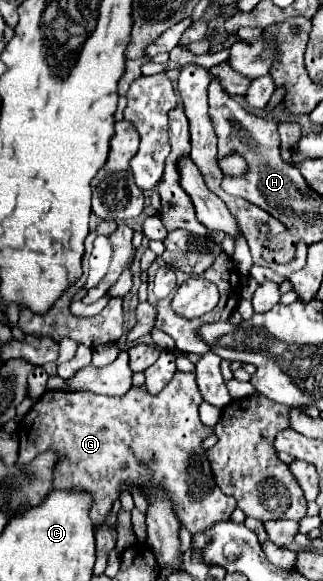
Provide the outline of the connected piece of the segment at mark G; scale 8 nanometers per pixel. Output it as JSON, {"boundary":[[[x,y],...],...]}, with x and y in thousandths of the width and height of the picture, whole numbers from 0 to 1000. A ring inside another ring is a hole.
{"boundary":[[[545,640],[539,644],[539,651],[526,654],[526,661],[495,675],[495,678],[483,678],[483,682],[464,682],[458,678],[458,671],[446,668],[446,664],[409,664],[384,682],[372,682],[372,685],[347,685],[347,682],[310,682],[310,678],[279,678],[279,675],[204,675],[204,671],[149,671],[136,682],[124,682],[124,688],[99,699],[99,706],[68,719],[68,726],[62,726],[62,733],[56,733],[56,754],[62,754],[62,781],[56,781],[56,802],[62,806],[74,806],[80,799],[93,799],[124,778],[136,778],[136,775],[149,775],[149,771],[167,771],[167,775],[180,775],[186,781],[192,781],[192,788],[186,788],[186,795],[180,795],[180,806],[173,806],[173,812],[167,812],[167,836],[180,840],[180,843],[266,843],[272,850],[285,850],[285,871],[279,871],[279,895],[291,898],[291,902],[303,902],[303,898],[316,898],[322,892],[328,892],[328,885],[347,878],[347,864],[359,861],[359,857],[372,857],[372,847],[365,847],[365,836],[372,836],[372,830],[378,826],[402,826],[402,830],[415,830],[427,840],[433,840],[433,826],[446,823],[446,830],[452,830],[452,819],[458,819],[458,830],[464,830],[464,823],[471,823],[471,830],[495,830],[514,843],[520,843],[520,850],[526,850],[526,857],[533,857],[533,864],[539,864],[539,878],[545,878],[545,885],[551,885],[551,895],[588,912],[588,919],[613,919],[613,916],[625,916],[625,912],[638,912],[638,909],[650,909],[663,898],[681,898],[681,895],[706,895],[712,892],[712,885],[718,885],[718,878],[731,874],[731,864],[724,864],[724,857],[712,857],[712,854],[700,854],[700,850],[687,850],[687,843],[663,833],[663,819],[656,819],[656,809],[650,809],[650,799],[644,799],[644,788],[638,788],[638,778],[625,775],[625,768],[619,768],[619,761],[638,754],[638,750],[650,750],[656,747],[656,737],[644,737],[644,733],[632,733],[625,726],[619,726],[619,716],[613,716],[613,699],[619,699],[619,692],[625,692],[625,678],[619,678],[619,671],[613,671],[613,661],[607,661],[607,647],[601,647],[601,640]]]}

